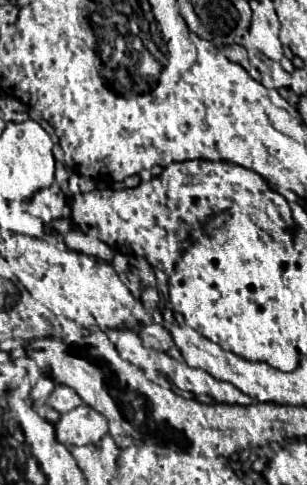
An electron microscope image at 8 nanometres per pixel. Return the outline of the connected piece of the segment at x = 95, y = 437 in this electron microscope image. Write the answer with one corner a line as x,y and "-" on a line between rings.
76,407
56,423
56,439
64,445
96,445
106,435
106,423
94,419
88,407

